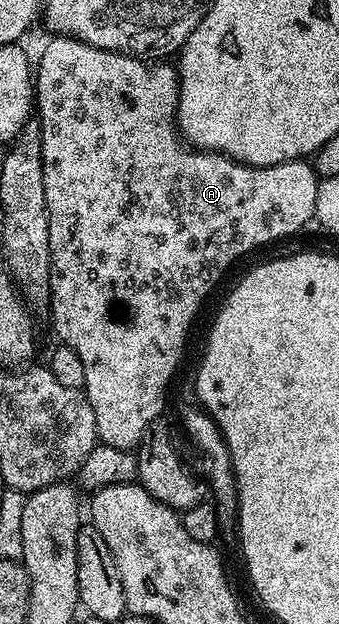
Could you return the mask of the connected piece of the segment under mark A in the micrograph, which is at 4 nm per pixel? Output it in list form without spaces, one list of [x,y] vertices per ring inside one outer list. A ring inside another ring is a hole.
[[[56,35],[51,38],[53,41],[40,53],[40,62],[37,60],[34,65],[34,105],[38,110],[38,120],[40,123],[40,137],[42,139],[42,187],[46,187],[46,211],[50,215],[50,255],[52,256],[52,280],[50,282],[50,310],[52,309],[52,329],[60,336],[59,340],[68,345],[74,351],[78,351],[78,356],[82,358],[82,363],[86,367],[86,383],[84,392],[88,395],[90,407],[94,407],[94,423],[96,424],[96,436],[99,444],[118,447],[119,449],[135,450],[139,446],[140,440],[144,438],[145,431],[150,427],[150,423],[161,420],[164,409],[164,400],[168,397],[168,384],[172,381],[172,376],[176,373],[176,368],[180,365],[180,360],[184,357],[184,344],[188,341],[188,332],[192,329],[192,324],[196,321],[196,312],[200,309],[200,304],[208,297],[208,292],[216,285],[216,280],[235,263],[239,257],[247,255],[251,249],[256,249],[259,245],[268,245],[271,241],[276,241],[279,237],[288,237],[291,233],[296,233],[307,221],[311,222],[316,215],[316,200],[318,199],[318,187],[320,181],[318,174],[307,160],[287,161],[278,163],[270,167],[258,167],[257,165],[244,165],[236,161],[233,157],[228,157],[225,153],[213,153],[207,149],[197,149],[184,140],[184,135],[180,131],[178,124],[178,110],[180,107],[180,75],[177,66],[172,63],[149,63],[140,60],[138,57],[128,57],[124,53],[111,53],[105,49],[99,49],[93,45],[88,45],[85,41],[79,41],[76,37],[65,37]]]

